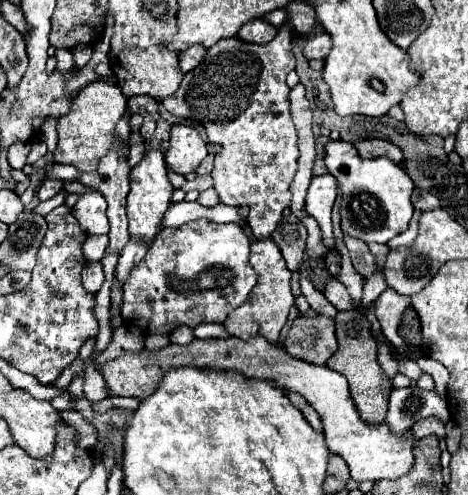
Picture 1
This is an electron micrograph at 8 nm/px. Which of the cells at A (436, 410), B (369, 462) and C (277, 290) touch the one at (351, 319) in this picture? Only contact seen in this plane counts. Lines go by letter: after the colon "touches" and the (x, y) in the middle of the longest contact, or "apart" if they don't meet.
A: touches (387, 404)
B: touches (351, 396)
C: apart

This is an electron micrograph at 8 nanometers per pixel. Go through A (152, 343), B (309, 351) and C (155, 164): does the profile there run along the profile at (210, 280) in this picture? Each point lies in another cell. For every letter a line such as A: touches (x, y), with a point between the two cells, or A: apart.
A: touches (157, 333)
B: apart
C: touches (157, 235)

